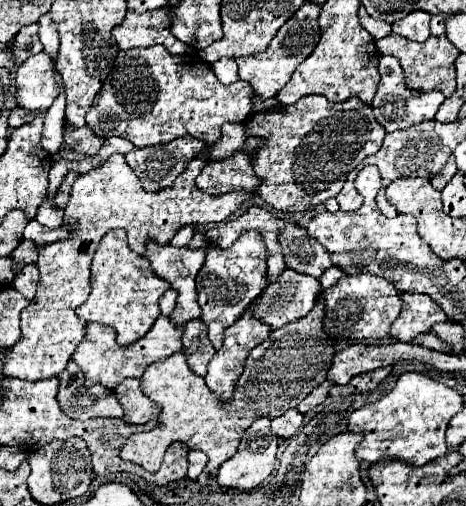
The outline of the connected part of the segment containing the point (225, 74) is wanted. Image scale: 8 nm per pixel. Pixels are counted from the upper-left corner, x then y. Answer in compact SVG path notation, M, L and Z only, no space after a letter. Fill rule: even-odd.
M223 57L223 59L215 61L211 67L213 67L213 71L221 83L233 83L239 79L237 77L237 63L231 57Z

